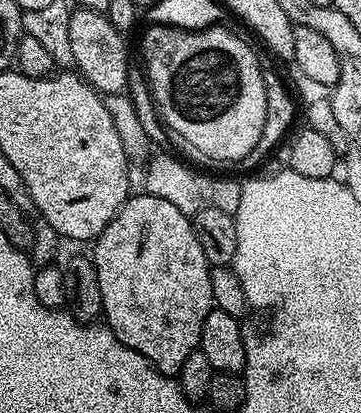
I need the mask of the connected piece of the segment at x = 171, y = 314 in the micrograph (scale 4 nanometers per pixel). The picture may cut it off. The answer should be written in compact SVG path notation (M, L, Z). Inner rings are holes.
M132 194L106 230L96 237L94 247L90 259L98 270L98 286L102 286L104 307L102 316L107 327L121 342L130 346L130 350L138 350L138 354L146 357L164 376L179 377L186 358L200 347L202 322L206 322L206 314L210 314L214 306L210 265L206 254L202 254L191 219L163 198Z

